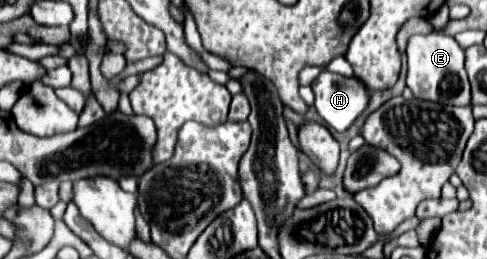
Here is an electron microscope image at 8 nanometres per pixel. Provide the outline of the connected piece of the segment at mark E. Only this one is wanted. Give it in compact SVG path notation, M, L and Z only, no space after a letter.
M445 33L413 35L407 45L407 87L417 99L433 101L441 105L471 105L471 87L465 71L465 51L453 37Z

